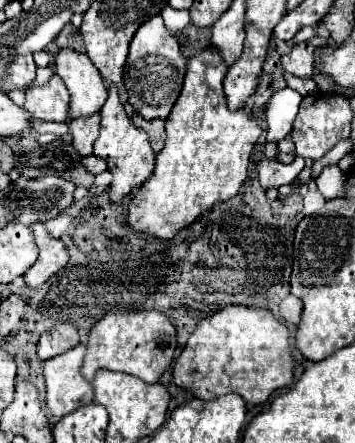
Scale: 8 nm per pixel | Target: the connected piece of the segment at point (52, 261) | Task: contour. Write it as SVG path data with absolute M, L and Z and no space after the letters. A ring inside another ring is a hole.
M35 223L31 229L35 235L35 245L39 249L39 259L31 269L27 269L23 279L25 279L27 287L35 289L37 285L45 283L51 275L55 275L57 271L61 271L67 265L69 253L65 251L65 245L59 239L49 237L43 223Z

